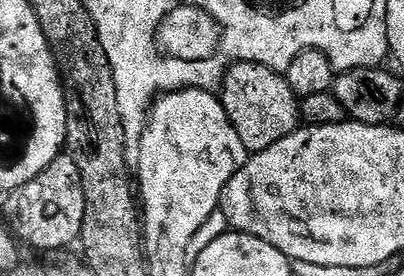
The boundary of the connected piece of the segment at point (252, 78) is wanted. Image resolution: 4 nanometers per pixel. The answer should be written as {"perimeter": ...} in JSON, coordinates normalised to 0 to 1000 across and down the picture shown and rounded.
{"perimeter":[[[582,225],[554,264],[540,351],[559,391],[559,420],[569,420],[569,449],[579,449],[589,493],[599,493],[599,522],[624,558],[668,536],[668,522],[688,522],[688,507],[718,493],[748,442],[743,359],[703,286],[700,264],[649,232]]]}

